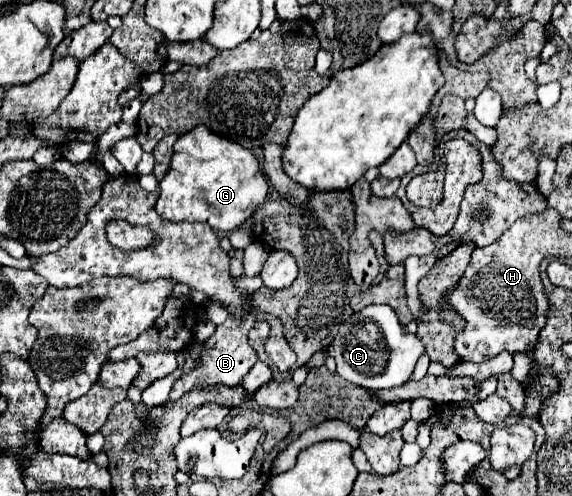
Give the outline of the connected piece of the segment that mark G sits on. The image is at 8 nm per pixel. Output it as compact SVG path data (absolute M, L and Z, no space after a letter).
M197 125L197 129L191 129L189 133L181 135L173 145L171 167L169 173L159 183L159 201L155 209L157 213L161 213L161 217L169 221L189 221L189 223L203 221L209 223L215 231L229 233L241 227L265 203L267 191L269 191L267 179L261 173L257 157L249 149L205 129L205 125Z

